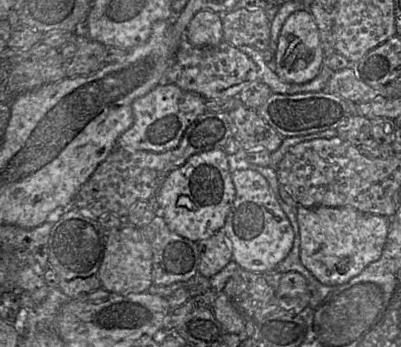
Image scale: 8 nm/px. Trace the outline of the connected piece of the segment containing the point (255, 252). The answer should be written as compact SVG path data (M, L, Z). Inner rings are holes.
M245 169L233 171L231 177L235 187L235 198L223 232L232 249L232 260L239 268L250 272L269 272L285 259L292 248L292 225L262 174Z

